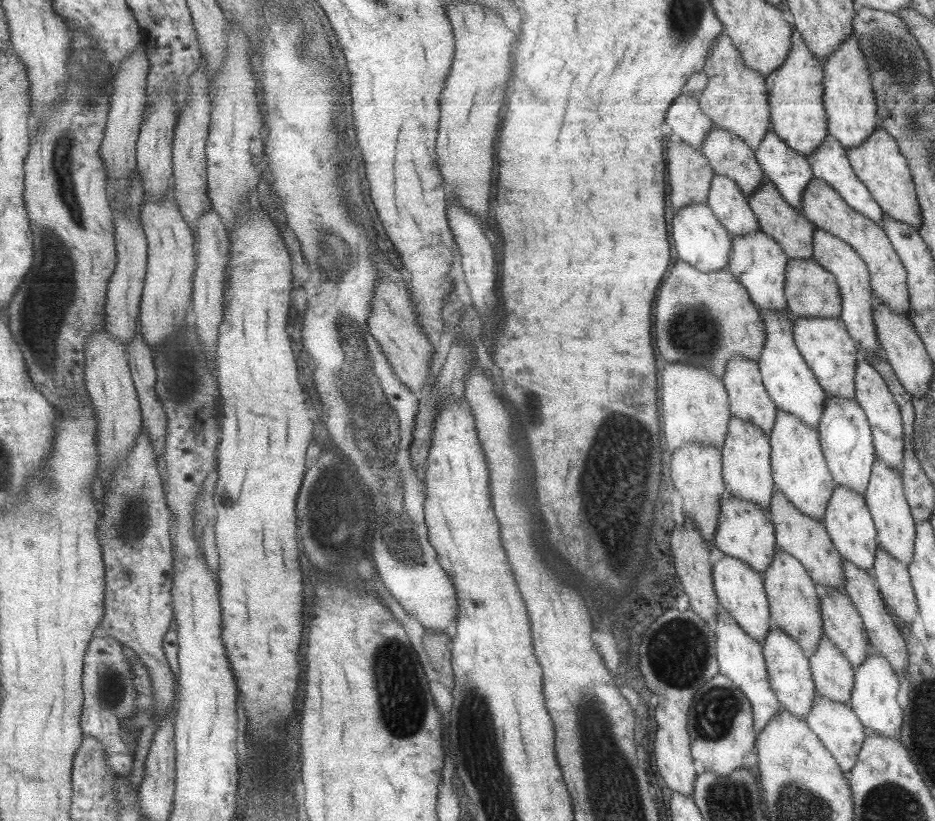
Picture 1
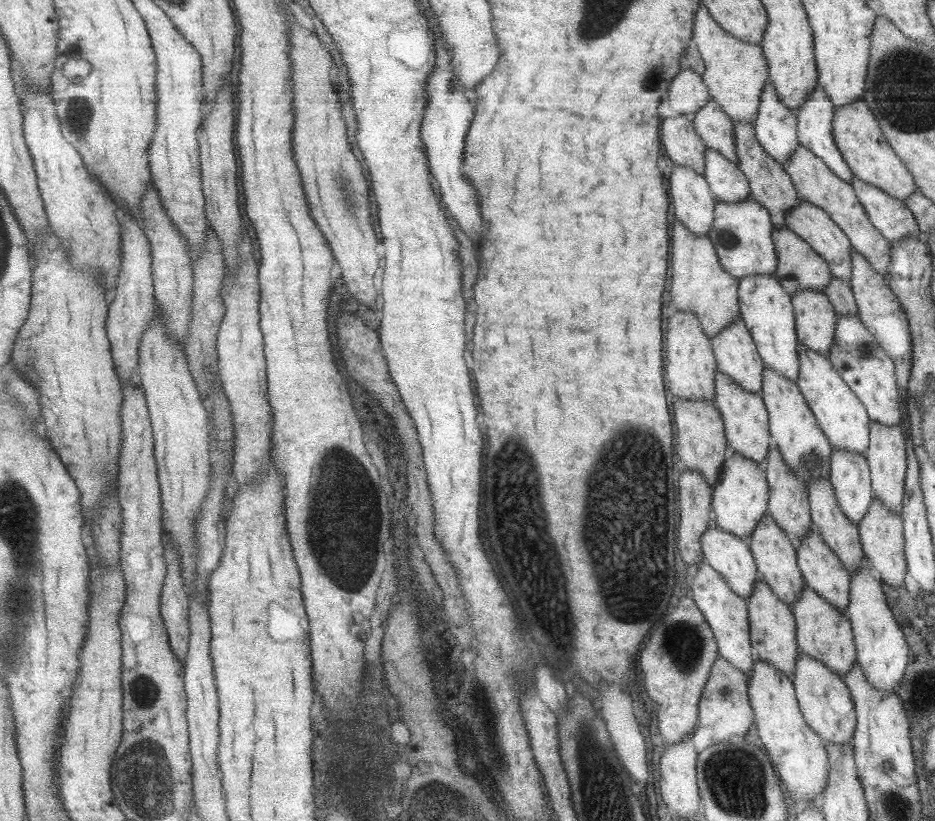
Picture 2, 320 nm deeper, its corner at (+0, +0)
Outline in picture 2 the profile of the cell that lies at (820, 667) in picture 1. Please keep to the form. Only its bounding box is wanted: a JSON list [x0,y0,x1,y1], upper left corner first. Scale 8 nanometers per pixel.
[790,585,855,678]

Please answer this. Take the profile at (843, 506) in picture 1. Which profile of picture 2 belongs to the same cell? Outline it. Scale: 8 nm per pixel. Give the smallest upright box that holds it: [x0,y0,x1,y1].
[828,447,874,525]

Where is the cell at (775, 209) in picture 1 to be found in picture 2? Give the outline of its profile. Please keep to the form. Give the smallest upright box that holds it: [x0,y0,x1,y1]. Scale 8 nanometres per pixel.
[732,121,799,227]

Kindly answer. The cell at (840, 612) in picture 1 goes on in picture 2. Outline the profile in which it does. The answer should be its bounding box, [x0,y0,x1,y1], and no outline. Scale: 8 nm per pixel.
[795,528,850,615]

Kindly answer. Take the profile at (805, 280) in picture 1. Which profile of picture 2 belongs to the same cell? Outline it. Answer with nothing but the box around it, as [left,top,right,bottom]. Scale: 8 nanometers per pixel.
[771,226,833,295]

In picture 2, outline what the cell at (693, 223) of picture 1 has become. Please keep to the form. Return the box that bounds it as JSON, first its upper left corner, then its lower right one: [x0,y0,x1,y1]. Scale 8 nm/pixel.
[669,166,717,235]

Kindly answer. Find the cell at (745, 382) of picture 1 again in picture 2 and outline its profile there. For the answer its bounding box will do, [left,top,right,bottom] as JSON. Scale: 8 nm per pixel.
[710,316,764,393]

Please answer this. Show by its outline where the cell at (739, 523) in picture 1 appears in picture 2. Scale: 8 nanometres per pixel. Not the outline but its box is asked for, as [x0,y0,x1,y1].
[712,452,768,540]

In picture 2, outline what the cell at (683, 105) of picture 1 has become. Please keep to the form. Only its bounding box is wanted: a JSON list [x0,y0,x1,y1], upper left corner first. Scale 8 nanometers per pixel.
[667,69,709,116]

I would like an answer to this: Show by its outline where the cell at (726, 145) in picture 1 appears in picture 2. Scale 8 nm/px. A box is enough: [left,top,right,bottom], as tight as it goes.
[690,98,739,166]

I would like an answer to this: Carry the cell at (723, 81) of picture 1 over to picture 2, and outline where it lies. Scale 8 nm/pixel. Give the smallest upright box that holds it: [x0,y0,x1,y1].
[691,4,768,124]

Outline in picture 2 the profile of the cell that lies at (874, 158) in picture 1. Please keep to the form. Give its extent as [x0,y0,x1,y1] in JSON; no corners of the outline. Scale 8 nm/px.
[833,98,916,202]

